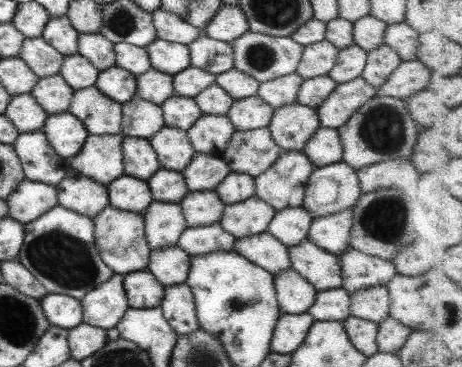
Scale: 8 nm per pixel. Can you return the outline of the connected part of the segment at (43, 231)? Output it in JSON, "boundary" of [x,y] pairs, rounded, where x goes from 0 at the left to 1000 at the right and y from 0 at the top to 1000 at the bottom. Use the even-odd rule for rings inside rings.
{"boundary":[[[119,559],[115,567],[97,575],[84,594],[50,613],[52,646],[45,676],[39,687],[37,708],[89,771],[89,779],[102,798],[139,801],[169,820],[190,790],[214,779],[221,768],[247,744],[210,692],[201,649],[201,602],[193,591],[175,589],[141,564]]]}

